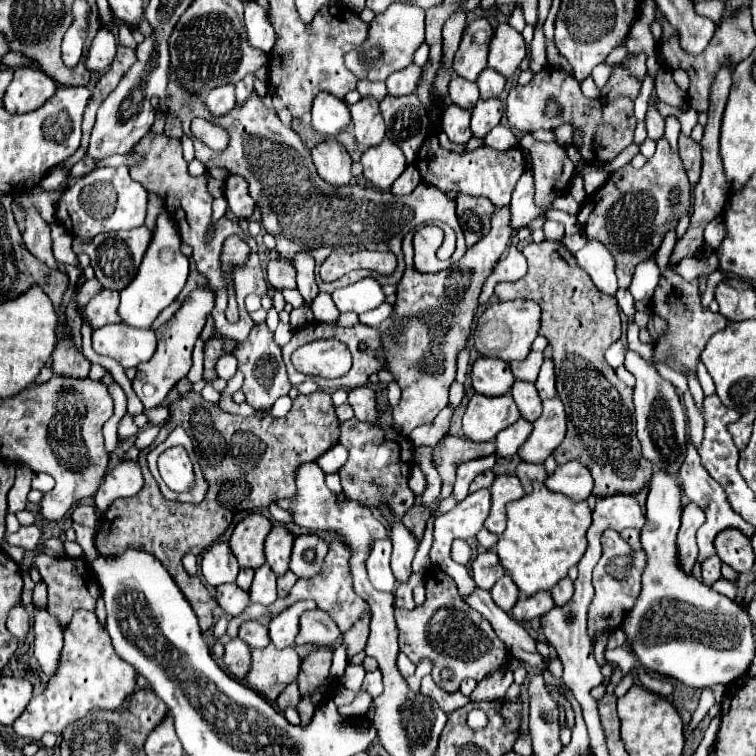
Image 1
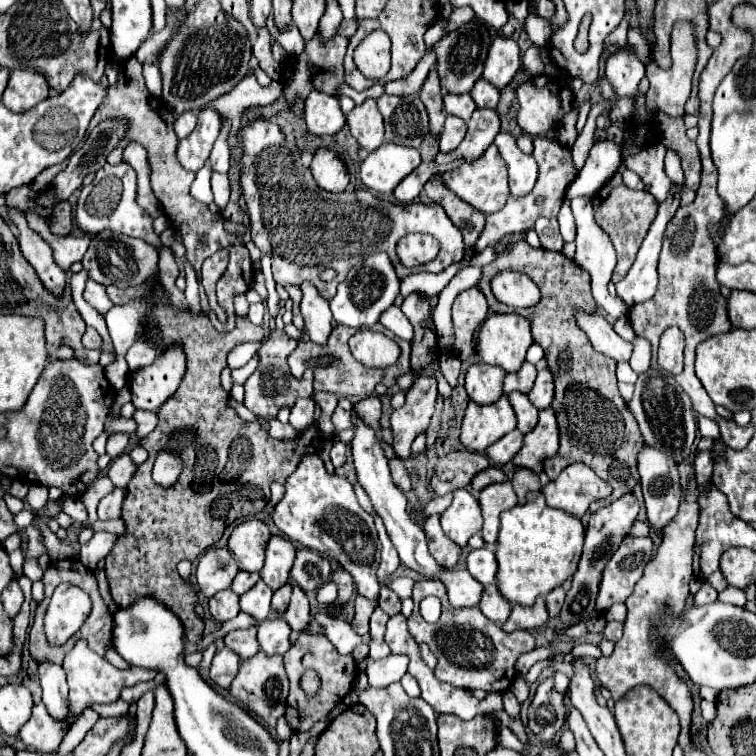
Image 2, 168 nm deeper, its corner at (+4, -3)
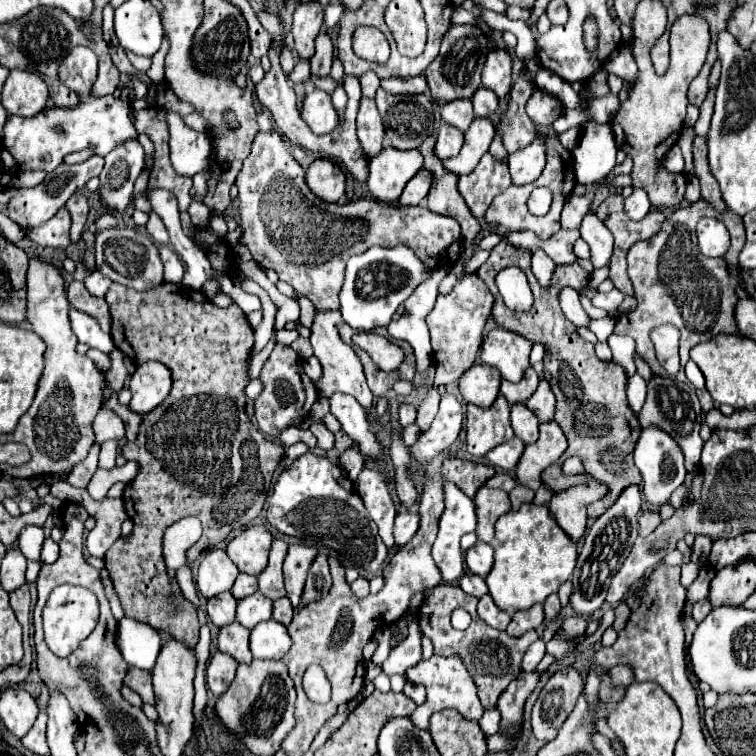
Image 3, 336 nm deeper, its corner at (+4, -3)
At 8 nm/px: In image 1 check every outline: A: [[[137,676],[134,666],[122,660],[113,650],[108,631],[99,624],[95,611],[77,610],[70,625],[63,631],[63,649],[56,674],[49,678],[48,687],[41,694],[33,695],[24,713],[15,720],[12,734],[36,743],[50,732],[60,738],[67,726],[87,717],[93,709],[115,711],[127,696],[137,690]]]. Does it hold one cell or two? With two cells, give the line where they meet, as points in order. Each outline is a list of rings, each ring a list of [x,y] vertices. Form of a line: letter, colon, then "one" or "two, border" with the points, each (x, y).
A: one

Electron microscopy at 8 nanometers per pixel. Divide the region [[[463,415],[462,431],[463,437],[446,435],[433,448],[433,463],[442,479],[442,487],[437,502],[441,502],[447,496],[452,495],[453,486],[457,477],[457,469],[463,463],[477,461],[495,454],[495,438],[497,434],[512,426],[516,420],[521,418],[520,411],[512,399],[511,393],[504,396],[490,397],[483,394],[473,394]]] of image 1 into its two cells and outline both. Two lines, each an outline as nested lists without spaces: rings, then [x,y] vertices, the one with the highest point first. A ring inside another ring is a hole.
[[[511,393],[490,397],[473,394],[463,415],[463,437],[474,442],[495,441],[497,434],[521,418]]]
[[[446,435],[433,448],[433,463],[442,479],[442,487],[437,502],[452,495],[457,477],[457,469],[463,463],[477,461],[495,454],[495,441],[474,442],[466,437]]]

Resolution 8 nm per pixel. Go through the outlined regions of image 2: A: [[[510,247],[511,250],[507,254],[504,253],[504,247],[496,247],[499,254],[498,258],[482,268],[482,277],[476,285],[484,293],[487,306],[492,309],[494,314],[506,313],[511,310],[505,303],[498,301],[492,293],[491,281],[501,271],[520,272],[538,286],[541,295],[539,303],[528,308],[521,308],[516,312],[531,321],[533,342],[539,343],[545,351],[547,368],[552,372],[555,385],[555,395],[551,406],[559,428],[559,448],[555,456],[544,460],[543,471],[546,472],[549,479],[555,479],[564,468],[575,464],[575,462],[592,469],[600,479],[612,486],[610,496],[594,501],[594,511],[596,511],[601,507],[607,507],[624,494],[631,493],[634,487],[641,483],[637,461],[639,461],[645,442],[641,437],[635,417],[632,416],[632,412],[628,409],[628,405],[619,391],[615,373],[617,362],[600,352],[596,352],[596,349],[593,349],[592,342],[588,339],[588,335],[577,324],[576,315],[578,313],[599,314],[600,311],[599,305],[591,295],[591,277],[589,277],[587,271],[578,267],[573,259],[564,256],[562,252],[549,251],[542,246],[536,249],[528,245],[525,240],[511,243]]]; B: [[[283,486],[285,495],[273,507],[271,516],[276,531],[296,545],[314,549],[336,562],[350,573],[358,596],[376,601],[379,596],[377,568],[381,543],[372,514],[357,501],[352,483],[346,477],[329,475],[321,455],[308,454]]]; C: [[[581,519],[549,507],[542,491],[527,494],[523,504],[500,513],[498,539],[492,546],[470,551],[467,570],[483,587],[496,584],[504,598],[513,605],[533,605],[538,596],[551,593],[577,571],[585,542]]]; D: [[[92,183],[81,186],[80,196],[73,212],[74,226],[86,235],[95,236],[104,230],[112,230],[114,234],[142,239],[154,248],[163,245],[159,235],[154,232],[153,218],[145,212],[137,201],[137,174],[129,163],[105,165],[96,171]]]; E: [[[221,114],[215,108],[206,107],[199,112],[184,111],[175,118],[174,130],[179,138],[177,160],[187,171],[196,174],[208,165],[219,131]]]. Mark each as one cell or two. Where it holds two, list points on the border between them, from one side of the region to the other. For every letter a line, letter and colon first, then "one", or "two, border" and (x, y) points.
A: one
B: one
C: two, border (493, 546), (496, 562), (495, 583)
D: one
E: two, border (197, 112), (195, 127), (179, 140)

